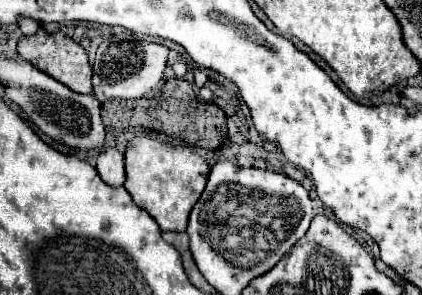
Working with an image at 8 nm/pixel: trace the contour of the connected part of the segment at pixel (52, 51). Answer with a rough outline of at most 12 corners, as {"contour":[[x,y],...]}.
{"contour":[[40,27],[18,55],[76,93],[92,93],[84,47]]}

